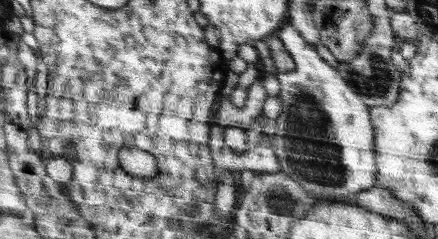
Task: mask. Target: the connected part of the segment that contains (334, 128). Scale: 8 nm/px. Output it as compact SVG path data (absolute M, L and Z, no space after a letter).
M290 22L278 30L280 40L295 61L295 69L278 72L279 97L282 101L280 116L276 118L276 133L271 137L281 172L293 178L306 192L327 202L345 202L355 194L377 185L376 162L374 162L374 128L370 122L368 106L354 92L336 68L331 67L308 43Z

